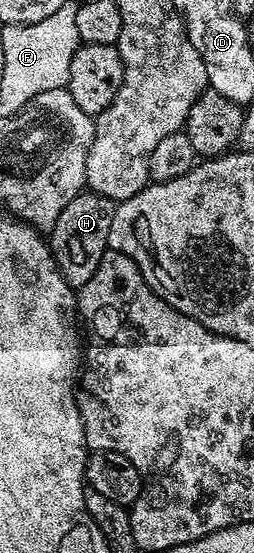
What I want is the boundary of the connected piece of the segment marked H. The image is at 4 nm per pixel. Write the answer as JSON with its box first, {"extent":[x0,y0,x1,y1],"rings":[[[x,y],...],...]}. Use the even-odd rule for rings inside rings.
{"extent":[49,191,116,291],"rings":[[[84,191],[79,193],[57,215],[57,223],[49,230],[51,257],[57,263],[59,274],[76,291],[83,289],[89,279],[93,279],[93,271],[101,263],[101,259],[109,252],[107,240],[109,227],[113,227],[113,215],[116,202],[110,201],[105,195]]]}

